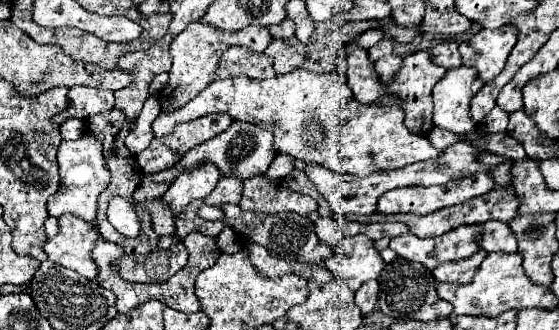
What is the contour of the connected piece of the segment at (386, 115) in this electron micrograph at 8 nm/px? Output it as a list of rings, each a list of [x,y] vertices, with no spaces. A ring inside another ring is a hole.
[[[294,69],[274,79],[230,77],[212,81],[190,103],[176,111],[160,111],[152,121],[154,137],[164,137],[182,121],[192,121],[210,113],[228,113],[236,121],[246,121],[274,133],[274,149],[292,155],[304,163],[318,163],[336,173],[366,177],[380,169],[400,169],[418,161],[436,159],[442,155],[426,135],[410,133],[404,125],[404,111],[396,105],[362,105],[354,99],[348,79],[338,73],[312,73]],[[306,121],[318,121],[326,135],[326,151],[314,151],[302,137]]]

